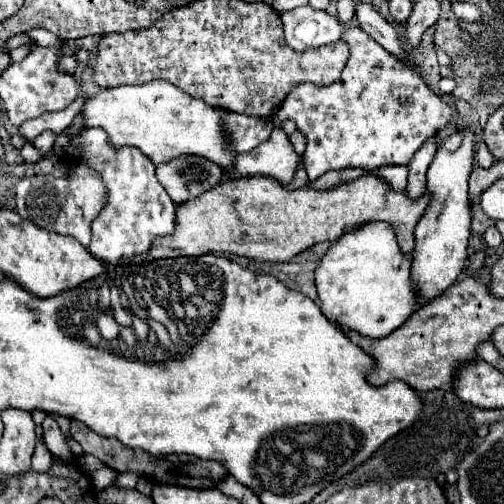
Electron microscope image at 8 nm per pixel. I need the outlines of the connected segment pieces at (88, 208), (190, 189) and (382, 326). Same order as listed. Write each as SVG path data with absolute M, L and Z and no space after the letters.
M79 164L73 168L71 178L53 178L53 176L29 176L17 182L17 212L35 222L45 230L53 230L65 236L77 238L83 246L91 242L91 222L107 204L107 186L95 170Z
M183 154L171 162L159 164L157 180L175 204L183 204L217 186L223 180L223 168L207 158Z
M369 222L339 238L315 270L321 312L339 326L369 338L397 330L419 306L419 290L411 280L411 254L403 254L391 226Z

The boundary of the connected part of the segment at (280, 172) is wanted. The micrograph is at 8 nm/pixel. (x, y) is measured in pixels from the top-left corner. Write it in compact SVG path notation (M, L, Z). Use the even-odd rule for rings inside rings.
M275 128L271 138L259 144L247 154L239 154L231 168L225 170L227 178L249 178L249 176L271 176L281 184L291 184L299 156L291 152L291 142L281 128Z

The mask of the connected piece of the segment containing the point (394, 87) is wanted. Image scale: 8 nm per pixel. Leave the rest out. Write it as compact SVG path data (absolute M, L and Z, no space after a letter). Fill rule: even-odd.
M347 28L343 40L349 44L351 56L341 78L325 88L295 86L275 116L295 120L309 138L303 162L311 182L329 170L375 170L385 164L407 164L427 138L451 122L453 114L417 72L391 56L361 28Z

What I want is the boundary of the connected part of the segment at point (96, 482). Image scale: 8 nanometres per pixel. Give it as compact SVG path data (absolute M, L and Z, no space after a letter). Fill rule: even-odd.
M101 466L95 472L89 472L89 476L91 476L91 482L93 482L93 486L97 490L105 490L107 486L115 484L115 480L117 480L117 472L111 470L111 468L107 468L107 466Z

